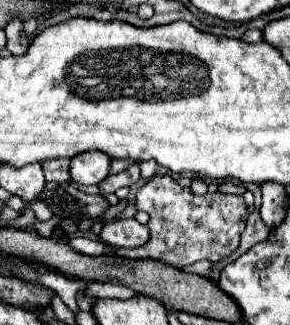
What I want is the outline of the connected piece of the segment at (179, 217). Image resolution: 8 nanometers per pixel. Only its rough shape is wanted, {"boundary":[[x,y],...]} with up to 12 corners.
{"boundary":[[172,177],[136,193],[150,215],[126,259],[174,267],[234,253],[248,211],[242,195],[194,197]]}

